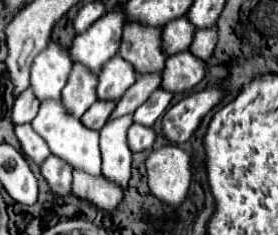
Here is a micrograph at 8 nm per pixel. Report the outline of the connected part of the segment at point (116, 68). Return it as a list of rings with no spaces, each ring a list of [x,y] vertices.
[[[114,55],[100,71],[98,97],[100,99],[120,99],[124,91],[134,83],[134,79],[136,79],[134,65],[122,59],[120,55]]]

